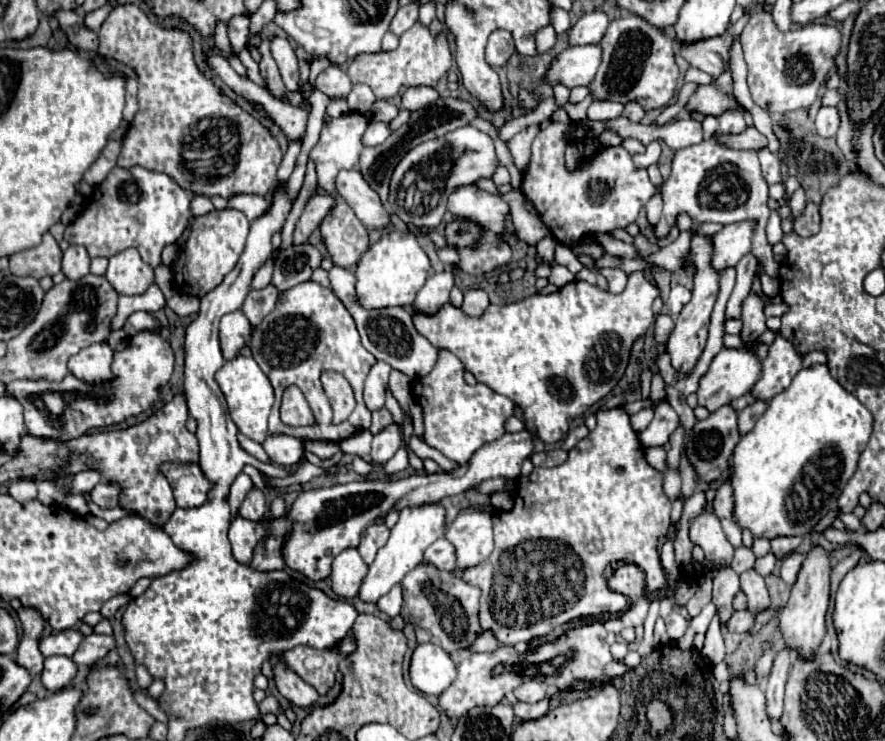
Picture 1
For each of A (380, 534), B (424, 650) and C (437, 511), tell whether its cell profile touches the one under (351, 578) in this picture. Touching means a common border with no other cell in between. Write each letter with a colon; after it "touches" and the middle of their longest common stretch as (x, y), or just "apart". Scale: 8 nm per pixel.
A: touches (361, 557)
B: apart
C: touches (362, 580)

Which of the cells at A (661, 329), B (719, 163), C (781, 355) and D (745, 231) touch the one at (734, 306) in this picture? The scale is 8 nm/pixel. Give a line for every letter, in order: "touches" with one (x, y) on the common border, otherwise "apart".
A: apart
B: touches (755, 256)
C: apart
D: touches (741, 258)

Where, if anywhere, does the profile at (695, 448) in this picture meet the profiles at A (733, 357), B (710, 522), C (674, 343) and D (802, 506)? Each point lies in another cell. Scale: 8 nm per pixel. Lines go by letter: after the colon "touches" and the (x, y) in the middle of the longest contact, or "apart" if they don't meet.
A: touches (720, 407)
B: apart
C: apart
D: touches (733, 450)

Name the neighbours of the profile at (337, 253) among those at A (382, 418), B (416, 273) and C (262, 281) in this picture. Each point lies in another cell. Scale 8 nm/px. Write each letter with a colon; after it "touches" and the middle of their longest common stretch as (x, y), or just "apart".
A: apart
B: touches (360, 257)
C: apart

